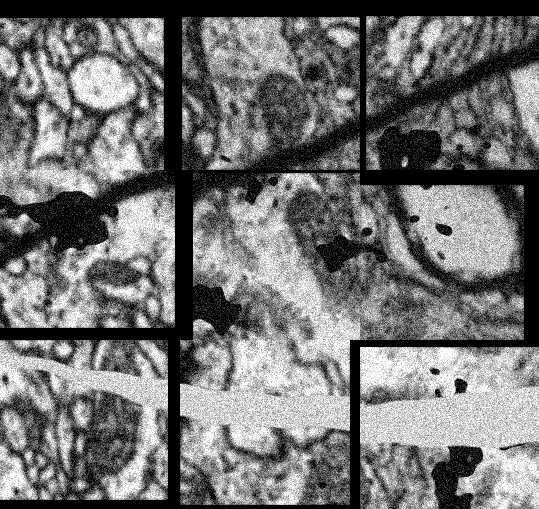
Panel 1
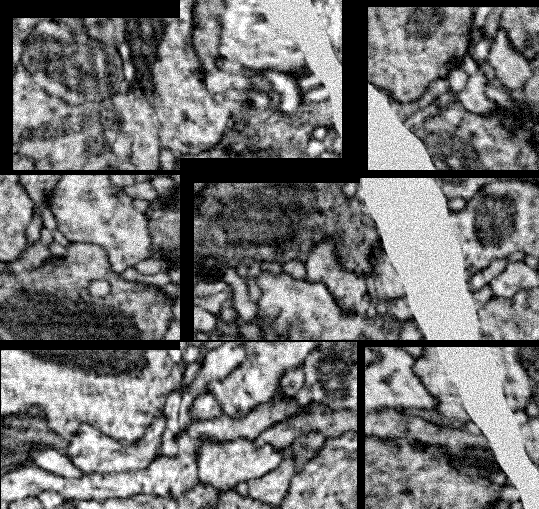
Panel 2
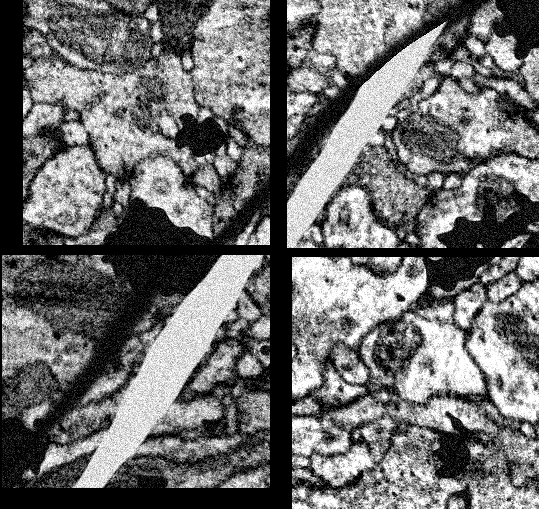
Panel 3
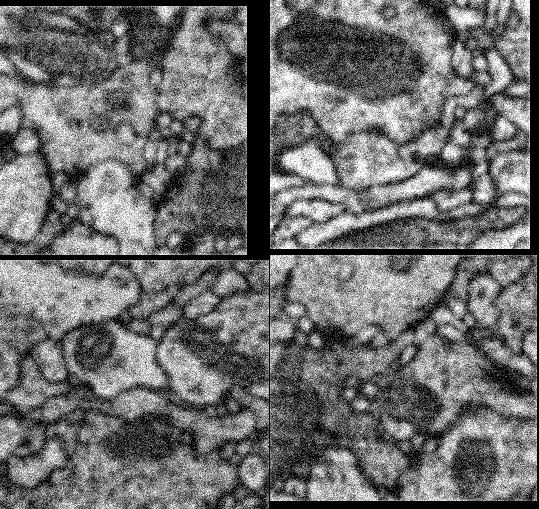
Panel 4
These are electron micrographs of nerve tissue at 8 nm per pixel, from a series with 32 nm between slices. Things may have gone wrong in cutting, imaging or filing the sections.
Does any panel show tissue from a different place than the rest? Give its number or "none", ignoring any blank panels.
1

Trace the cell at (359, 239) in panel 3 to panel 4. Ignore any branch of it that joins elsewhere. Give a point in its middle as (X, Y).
(336, 479)

